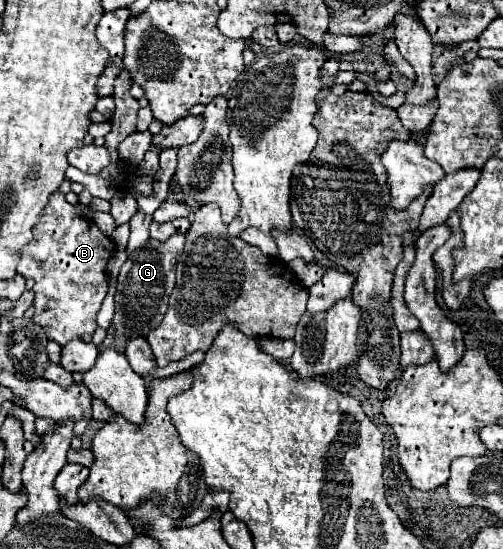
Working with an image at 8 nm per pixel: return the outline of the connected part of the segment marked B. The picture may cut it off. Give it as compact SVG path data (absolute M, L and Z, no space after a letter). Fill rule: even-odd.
M57 189L41 213L41 221L33 227L33 241L19 251L17 271L35 281L35 315L33 319L45 329L47 337L65 345L73 337L91 341L97 329L97 313L107 295L107 261L116 246L101 233L93 221L79 215ZM61 213L63 229L45 229L45 215Z

